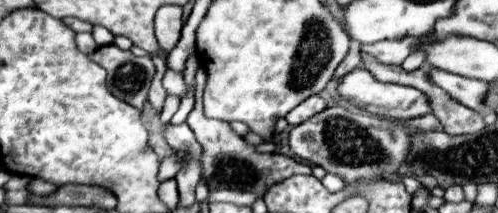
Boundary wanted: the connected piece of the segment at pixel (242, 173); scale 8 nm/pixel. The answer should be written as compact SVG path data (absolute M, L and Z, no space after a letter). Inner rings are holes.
M200 66L197 69L195 75L196 90L195 90L195 107L187 118L187 124L195 137L199 139L199 143L203 145L203 179L209 183L209 187L227 187L227 189L237 189L237 191L253 191L253 193L259 193L263 195L267 191L267 187L291 177L291 175L297 175L297 173L303 173L303 175L309 175L311 173L311 167L305 165L305 163L299 163L291 157L285 157L285 155L261 155L255 151L253 145L249 145L247 141L243 141L243 137L239 137L237 133L231 131L229 123L227 121L219 121L219 119L209 119L205 117L203 113L203 93L207 83L207 71ZM269 171L271 171L271 179L269 179Z

